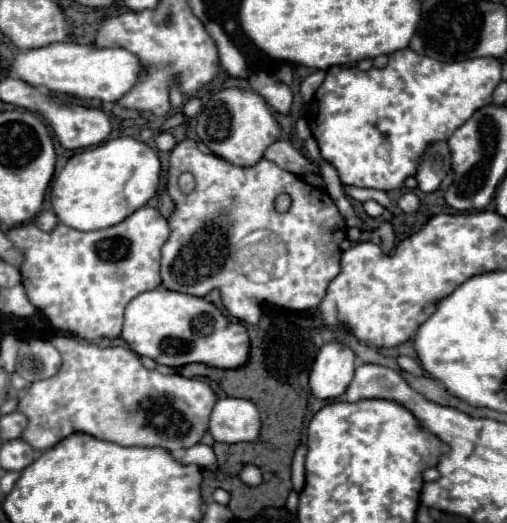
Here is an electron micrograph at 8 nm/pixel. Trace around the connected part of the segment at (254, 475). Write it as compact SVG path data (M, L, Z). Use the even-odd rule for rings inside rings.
M247 465L247 467L241 471L241 479L243 479L247 485L259 485L259 483L261 483L261 471L259 471L255 465Z

